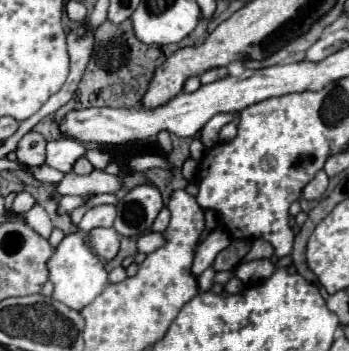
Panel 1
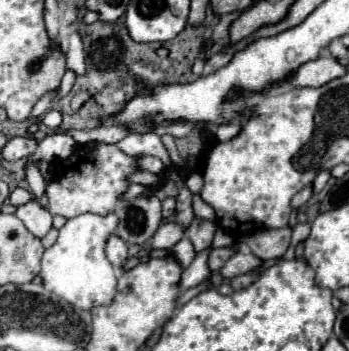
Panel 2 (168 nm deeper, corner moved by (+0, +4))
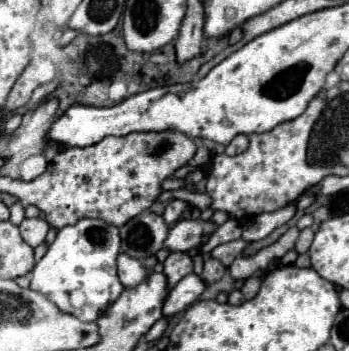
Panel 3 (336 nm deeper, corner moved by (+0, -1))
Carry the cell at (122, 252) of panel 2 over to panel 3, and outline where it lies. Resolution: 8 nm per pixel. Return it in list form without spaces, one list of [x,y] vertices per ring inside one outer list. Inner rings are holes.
[[[119,253],[119,257],[117,257],[117,273],[125,287],[135,287],[147,277],[147,269],[137,259],[133,259],[125,253]]]

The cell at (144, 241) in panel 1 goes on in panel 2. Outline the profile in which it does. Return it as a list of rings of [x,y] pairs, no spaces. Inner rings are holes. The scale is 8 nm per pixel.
[[[163,222],[159,226],[159,230],[155,232],[155,236],[151,238],[151,246],[167,250],[167,248],[175,246],[183,236],[185,236],[185,228],[181,224],[177,224],[177,222]]]

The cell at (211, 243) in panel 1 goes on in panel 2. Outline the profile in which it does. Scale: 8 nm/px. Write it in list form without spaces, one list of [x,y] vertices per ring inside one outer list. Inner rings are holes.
[[[209,250],[199,252],[195,256],[195,260],[191,262],[191,266],[183,270],[181,282],[179,282],[181,288],[193,288],[193,286],[199,286],[201,282],[207,280],[207,276],[211,274],[209,272],[209,266],[207,266],[207,256],[209,256]]]

